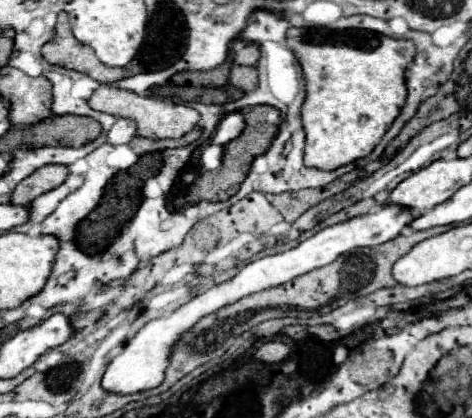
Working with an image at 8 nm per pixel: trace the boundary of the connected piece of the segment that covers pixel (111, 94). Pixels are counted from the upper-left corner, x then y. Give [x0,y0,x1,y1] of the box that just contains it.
[89,84,201,138]

